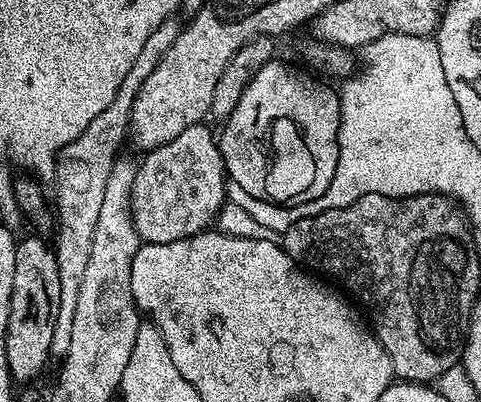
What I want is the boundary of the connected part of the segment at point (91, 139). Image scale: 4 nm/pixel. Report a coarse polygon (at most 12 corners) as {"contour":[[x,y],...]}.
{"contour":[[181,24],[149,34],[113,102],[57,153],[53,239],[61,306],[73,334],[81,278],[133,102]]}

